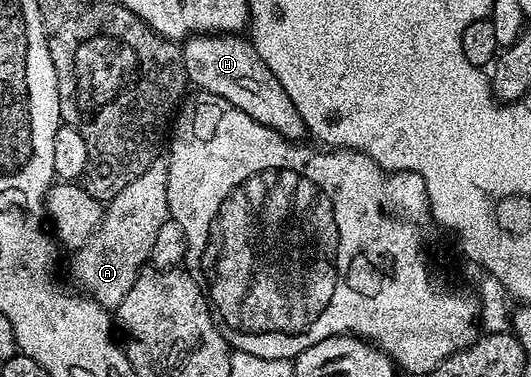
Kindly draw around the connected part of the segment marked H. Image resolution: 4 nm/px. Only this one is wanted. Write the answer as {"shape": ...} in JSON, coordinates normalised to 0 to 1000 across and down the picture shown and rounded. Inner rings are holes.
{"shape":[[[444,88],[412,93],[363,93],[345,106],[343,133],[347,170],[354,196],[354,218],[371,244],[386,241],[403,257],[418,257],[418,268],[433,268],[441,289],[456,289],[456,300],[478,310],[493,332],[516,342],[533,369],[565,374],[580,358],[576,332],[569,321],[569,300],[554,289],[554,268],[531,236],[531,215],[516,204],[512,186],[486,151],[480,125],[465,101]]]}

